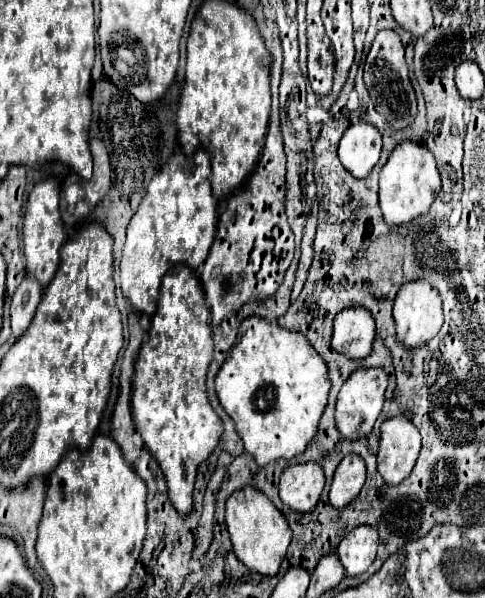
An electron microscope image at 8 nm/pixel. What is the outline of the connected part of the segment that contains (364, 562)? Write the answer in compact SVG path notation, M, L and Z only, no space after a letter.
M355 527L337 547L337 557L345 567L347 577L357 577L365 573L377 555L377 531L373 527Z

